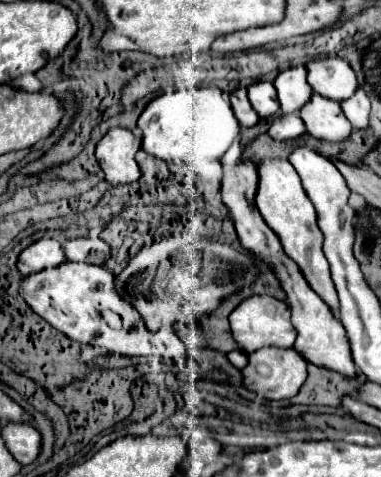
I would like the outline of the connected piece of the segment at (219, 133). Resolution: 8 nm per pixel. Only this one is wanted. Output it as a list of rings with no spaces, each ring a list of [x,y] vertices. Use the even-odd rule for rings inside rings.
[[[203,87],[193,91],[173,91],[173,97],[153,99],[147,103],[143,113],[137,119],[137,127],[143,133],[141,149],[149,155],[163,159],[163,161],[175,161],[175,159],[191,159],[191,157],[207,157],[219,161],[225,151],[235,143],[235,137],[239,135],[239,121],[233,115],[233,109],[229,101],[223,99],[223,93],[217,87]],[[171,107],[173,109],[171,113]],[[167,121],[177,121],[173,125],[167,125]],[[171,127],[171,129],[161,129]]]

